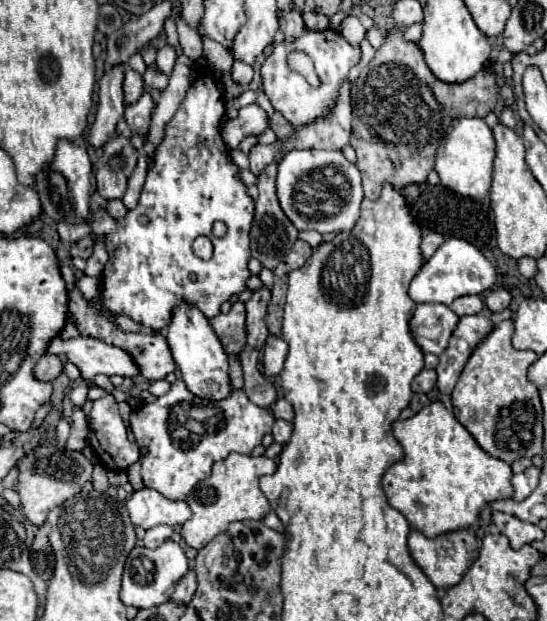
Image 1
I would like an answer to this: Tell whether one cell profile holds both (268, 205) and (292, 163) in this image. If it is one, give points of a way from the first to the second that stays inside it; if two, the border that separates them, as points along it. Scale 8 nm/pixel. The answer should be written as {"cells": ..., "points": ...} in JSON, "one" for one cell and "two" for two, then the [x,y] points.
{"cells":"two","points":[[278,162],[276,194],[286,218],[289,218],[290,222],[300,232]]}

